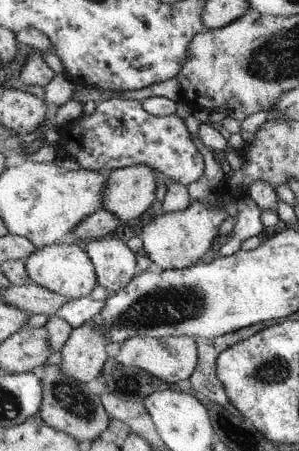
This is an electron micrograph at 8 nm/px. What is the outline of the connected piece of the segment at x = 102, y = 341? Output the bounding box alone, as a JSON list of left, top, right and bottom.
[60,320,111,383]

